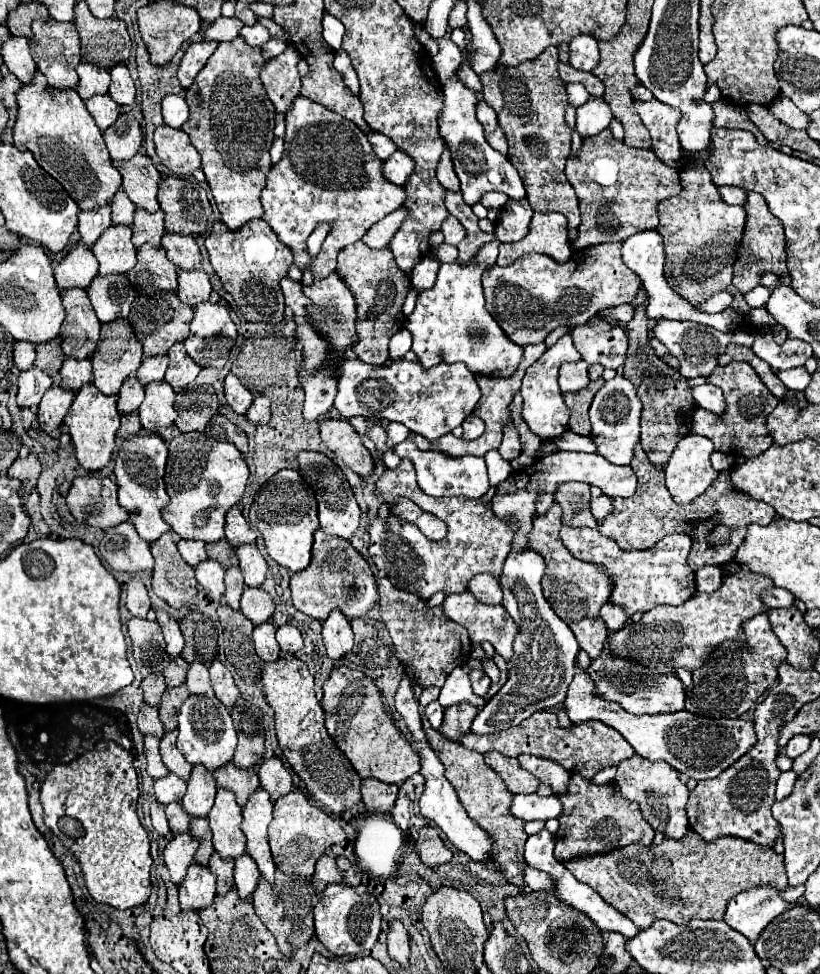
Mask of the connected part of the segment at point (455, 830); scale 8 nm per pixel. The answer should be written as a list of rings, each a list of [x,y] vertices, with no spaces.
[[[426,742],[424,748],[418,750],[418,756],[420,756],[420,762],[422,762],[422,768],[420,768],[420,774],[426,778],[424,782],[424,792],[420,796],[420,814],[428,820],[432,820],[446,836],[448,840],[462,852],[466,852],[472,860],[478,860],[478,862],[484,862],[488,858],[488,852],[492,848],[492,840],[490,836],[476,824],[468,818],[466,810],[462,808],[462,804],[458,802],[458,796],[456,796],[456,790],[452,788],[450,780],[444,776],[444,766],[440,764],[440,758],[436,756],[436,752],[430,748],[430,744]]]

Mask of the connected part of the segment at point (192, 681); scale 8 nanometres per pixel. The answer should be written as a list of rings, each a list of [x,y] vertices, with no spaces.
[[[194,662],[190,664],[188,676],[186,676],[186,686],[190,690],[190,694],[208,694],[212,690],[210,686],[210,678],[208,678],[208,668],[202,662]]]

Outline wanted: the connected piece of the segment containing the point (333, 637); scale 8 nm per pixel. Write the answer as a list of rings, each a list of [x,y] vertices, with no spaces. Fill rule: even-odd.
[[[334,610],[322,622],[322,640],[324,640],[326,652],[332,660],[340,660],[344,654],[348,654],[352,650],[354,634],[352,634],[348,618],[340,610]]]

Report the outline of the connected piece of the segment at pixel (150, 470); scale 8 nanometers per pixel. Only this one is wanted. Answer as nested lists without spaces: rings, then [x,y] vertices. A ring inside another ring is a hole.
[[[138,434],[122,444],[114,466],[114,476],[118,482],[118,502],[126,508],[140,538],[146,540],[148,544],[156,542],[162,534],[172,530],[162,520],[162,508],[168,506],[170,500],[164,488],[166,456],[168,456],[168,446],[158,434]]]

